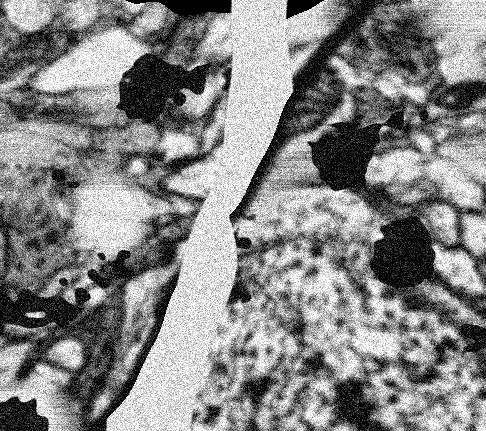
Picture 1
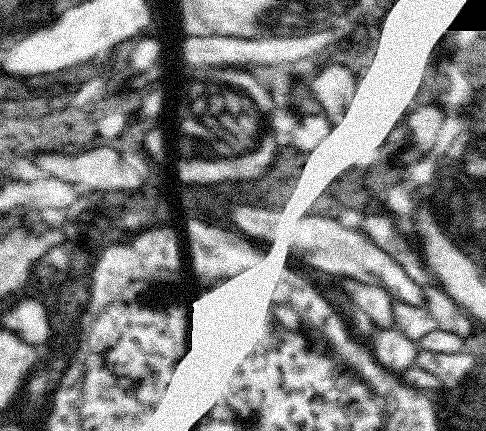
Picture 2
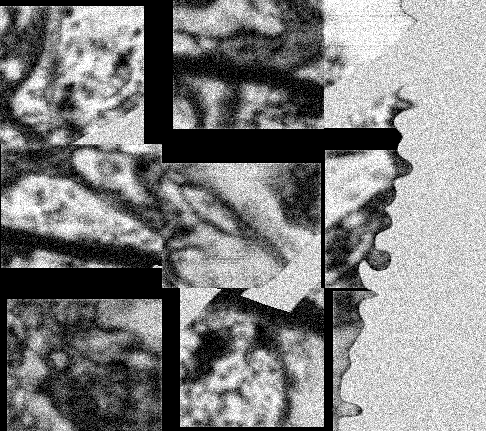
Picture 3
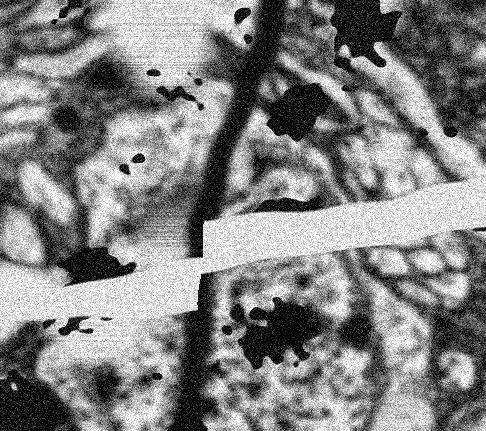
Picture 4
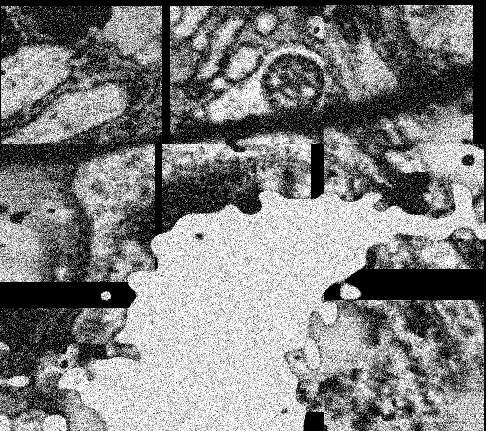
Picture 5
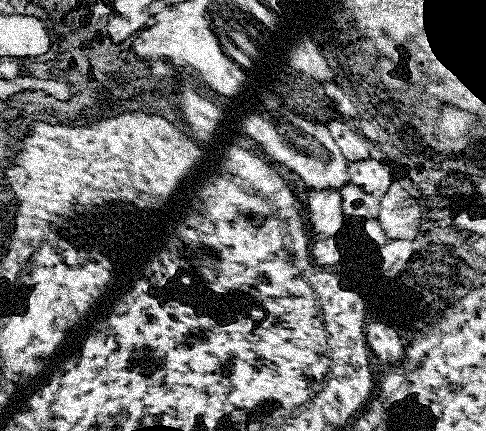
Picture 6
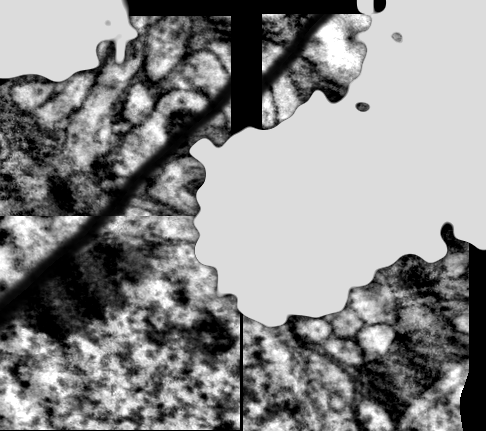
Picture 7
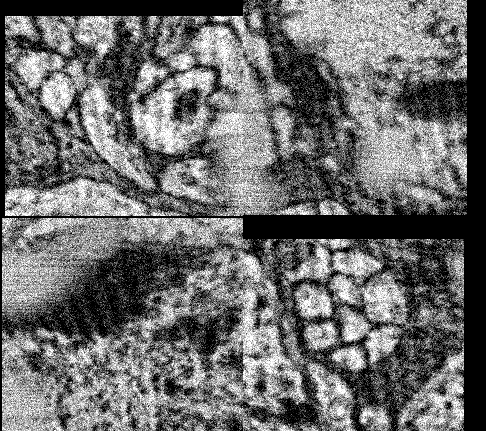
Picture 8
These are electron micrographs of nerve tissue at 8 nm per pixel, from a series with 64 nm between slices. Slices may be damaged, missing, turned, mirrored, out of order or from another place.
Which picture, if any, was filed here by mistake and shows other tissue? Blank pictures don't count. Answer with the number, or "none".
none

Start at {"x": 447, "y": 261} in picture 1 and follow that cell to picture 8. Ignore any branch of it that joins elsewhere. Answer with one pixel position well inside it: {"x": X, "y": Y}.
{"x": 319, "y": 337}

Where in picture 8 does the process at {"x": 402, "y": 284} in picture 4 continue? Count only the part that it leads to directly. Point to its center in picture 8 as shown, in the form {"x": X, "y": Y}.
{"x": 354, "y": 358}

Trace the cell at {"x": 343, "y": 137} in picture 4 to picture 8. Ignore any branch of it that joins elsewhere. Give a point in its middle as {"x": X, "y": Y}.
{"x": 310, "y": 301}

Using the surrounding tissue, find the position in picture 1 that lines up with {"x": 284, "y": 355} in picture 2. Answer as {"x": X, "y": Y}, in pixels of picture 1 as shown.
{"x": 347, "y": 281}

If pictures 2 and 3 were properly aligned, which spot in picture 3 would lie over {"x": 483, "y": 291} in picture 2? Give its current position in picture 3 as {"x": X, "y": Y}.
{"x": 292, "y": 222}

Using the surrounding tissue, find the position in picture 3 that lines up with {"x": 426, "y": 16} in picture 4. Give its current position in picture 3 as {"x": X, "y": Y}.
{"x": 94, "y": 379}

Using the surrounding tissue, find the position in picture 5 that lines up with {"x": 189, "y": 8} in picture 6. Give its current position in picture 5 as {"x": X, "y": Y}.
{"x": 256, "y": 81}

